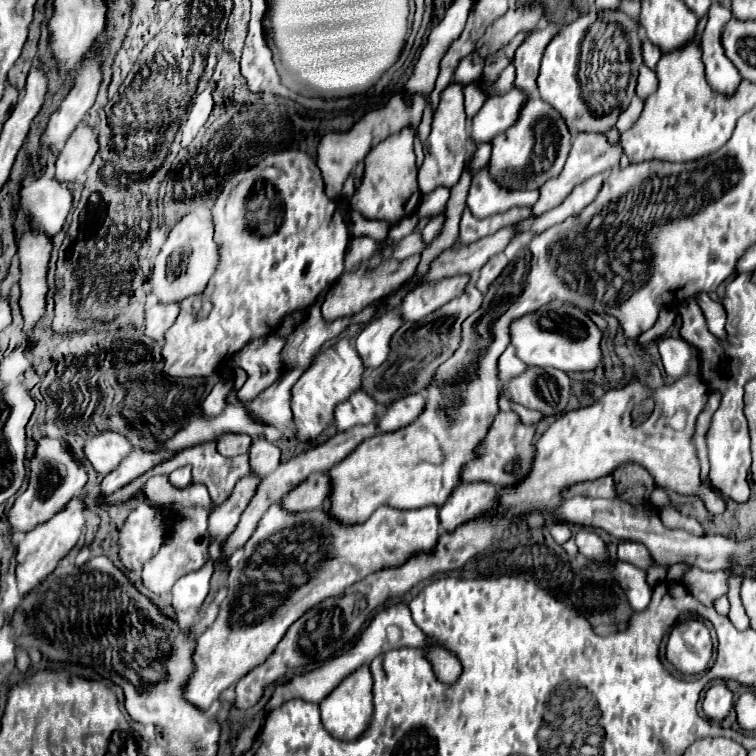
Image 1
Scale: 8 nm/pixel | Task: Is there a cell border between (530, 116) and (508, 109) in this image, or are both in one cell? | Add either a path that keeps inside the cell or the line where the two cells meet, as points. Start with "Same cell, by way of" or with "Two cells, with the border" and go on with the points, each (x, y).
Two cells, with the border (491, 142), (493, 137), (509, 130), (517, 122), (521, 109), (531, 98), (531, 95)

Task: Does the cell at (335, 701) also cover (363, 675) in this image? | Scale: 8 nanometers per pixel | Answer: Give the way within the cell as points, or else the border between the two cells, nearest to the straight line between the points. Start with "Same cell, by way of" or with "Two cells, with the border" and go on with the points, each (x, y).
Same cell, by way of (350, 704)

